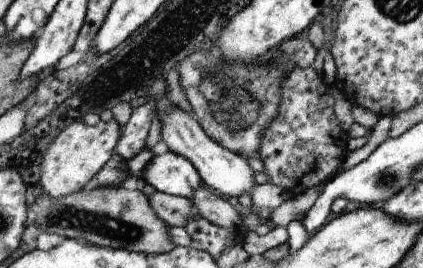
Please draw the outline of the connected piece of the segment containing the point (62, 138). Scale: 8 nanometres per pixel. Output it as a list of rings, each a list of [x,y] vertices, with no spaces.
[[[113,118],[106,122],[99,120],[93,125],[83,121],[71,122],[66,125],[47,145],[40,163],[40,177],[35,189],[47,192],[51,197],[60,198],[92,183],[94,174],[112,156],[114,144],[120,133],[120,126]]]

